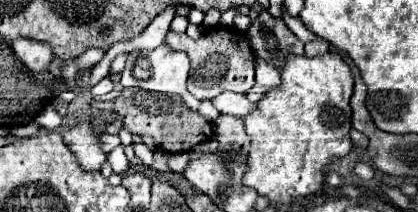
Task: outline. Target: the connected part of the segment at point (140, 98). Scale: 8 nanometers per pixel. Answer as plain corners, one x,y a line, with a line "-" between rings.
130,89
128,99
116,99
112,103
116,117
120,115
122,125
136,135
150,135
154,137
156,145
162,147
168,153
180,153
180,151
190,151
194,145
210,139
214,135
212,123
208,123
202,115
190,111
184,101
178,95
162,95
162,93
152,93
152,91
142,91
142,89

